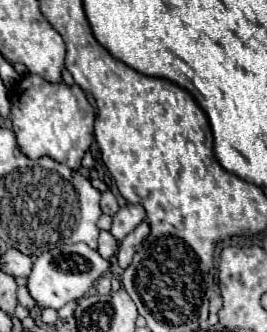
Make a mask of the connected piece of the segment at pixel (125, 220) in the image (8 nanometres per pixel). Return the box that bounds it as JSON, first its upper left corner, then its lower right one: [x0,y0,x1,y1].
[110,204,146,242]

